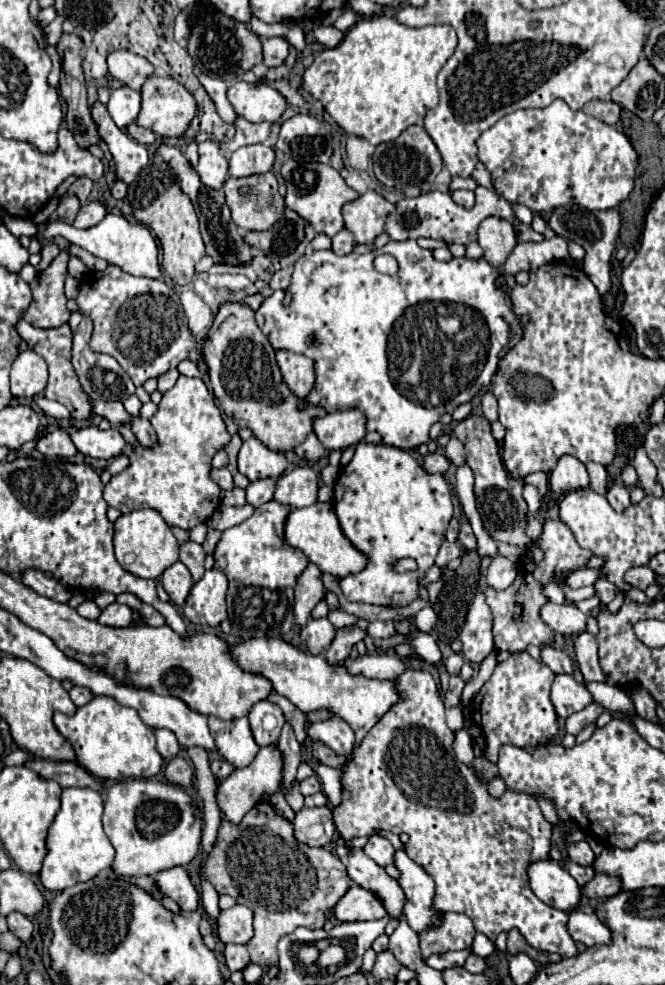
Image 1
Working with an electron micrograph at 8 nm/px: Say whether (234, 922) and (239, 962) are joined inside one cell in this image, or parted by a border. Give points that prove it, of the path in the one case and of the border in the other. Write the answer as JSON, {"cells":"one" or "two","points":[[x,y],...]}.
{"cells":"two","points":[[225,945],[231,943],[246,945]]}

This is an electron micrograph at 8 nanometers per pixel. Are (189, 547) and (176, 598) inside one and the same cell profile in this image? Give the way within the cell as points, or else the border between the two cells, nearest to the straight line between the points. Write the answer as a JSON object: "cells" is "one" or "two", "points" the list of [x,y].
{"cells":"two","points":[[179,561],[182,562],[182,564],[186,565],[186,568],[188,568],[188,570],[190,571],[190,574],[192,575],[193,581],[195,583]]}

